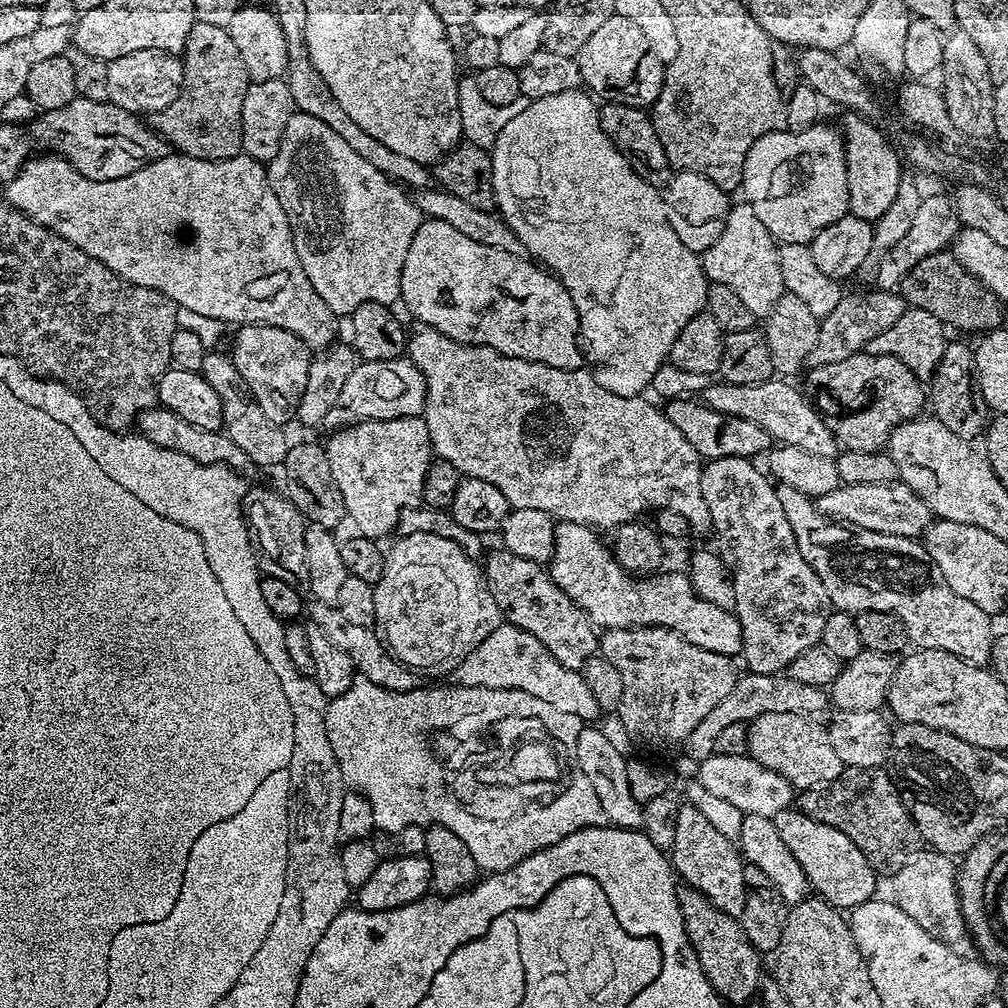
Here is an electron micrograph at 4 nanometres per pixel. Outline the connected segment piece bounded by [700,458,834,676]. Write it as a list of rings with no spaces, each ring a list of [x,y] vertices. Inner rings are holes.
[[[746,458],[709,460],[700,469],[700,489],[710,510],[712,532],[716,536],[715,551],[732,572],[734,611],[742,626],[742,661],[745,669],[754,674],[775,676],[787,673],[790,662],[794,662],[798,654],[820,643],[826,618],[830,618],[834,609],[830,594],[826,594],[826,586],[822,586],[822,578],[814,574],[810,562],[802,558],[798,542],[794,542],[794,530],[790,530],[782,502],[778,502],[777,485],[754,465],[752,460]]]

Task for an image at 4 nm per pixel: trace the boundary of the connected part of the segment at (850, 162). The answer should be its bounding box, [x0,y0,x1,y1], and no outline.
[843,114,902,222]

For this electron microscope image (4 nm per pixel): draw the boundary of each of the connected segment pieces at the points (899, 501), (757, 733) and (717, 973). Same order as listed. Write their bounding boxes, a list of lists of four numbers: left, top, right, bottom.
[[815,483,930,537],[748,714,844,790],[676,886,762,1005]]

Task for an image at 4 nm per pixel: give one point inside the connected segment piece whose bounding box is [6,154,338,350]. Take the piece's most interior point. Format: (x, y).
(210, 234)

